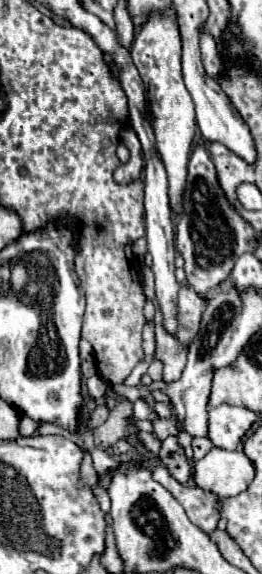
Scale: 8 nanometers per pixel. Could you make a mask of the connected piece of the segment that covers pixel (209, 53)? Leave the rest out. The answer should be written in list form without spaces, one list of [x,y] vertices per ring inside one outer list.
[[[205,24],[199,26],[199,44],[201,44],[201,58],[203,58],[203,66],[205,66],[207,74],[211,74],[211,78],[217,78],[219,70],[221,70],[221,58],[219,58],[217,42],[205,30]]]

